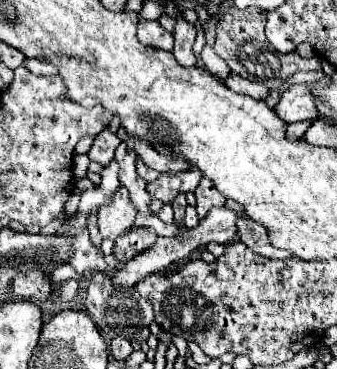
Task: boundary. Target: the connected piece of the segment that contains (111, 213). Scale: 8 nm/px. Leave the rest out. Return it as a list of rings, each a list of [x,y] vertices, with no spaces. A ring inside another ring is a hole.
[[[120,187],[110,205],[104,205],[102,211],[98,211],[98,231],[104,239],[116,239],[134,225],[134,219],[136,209],[128,197],[126,187]]]

